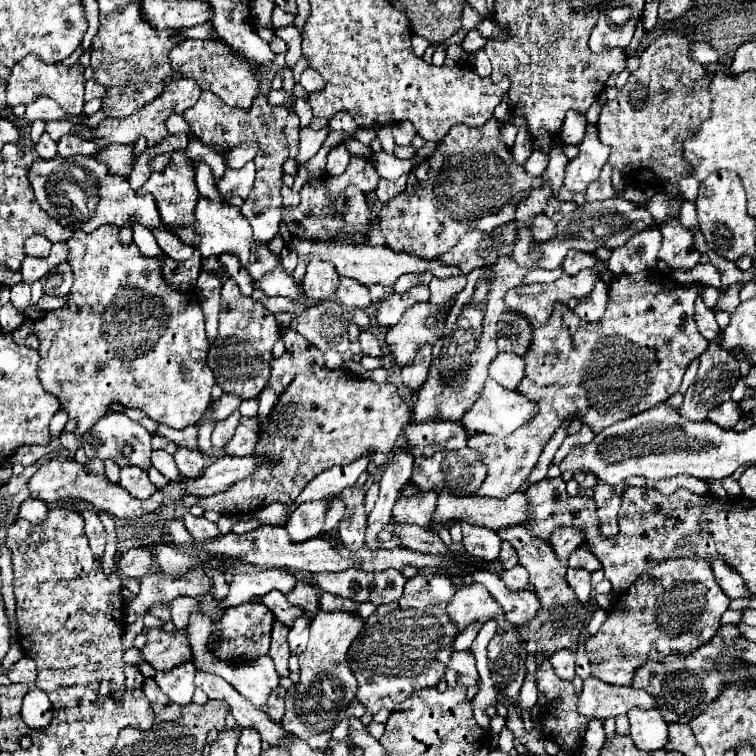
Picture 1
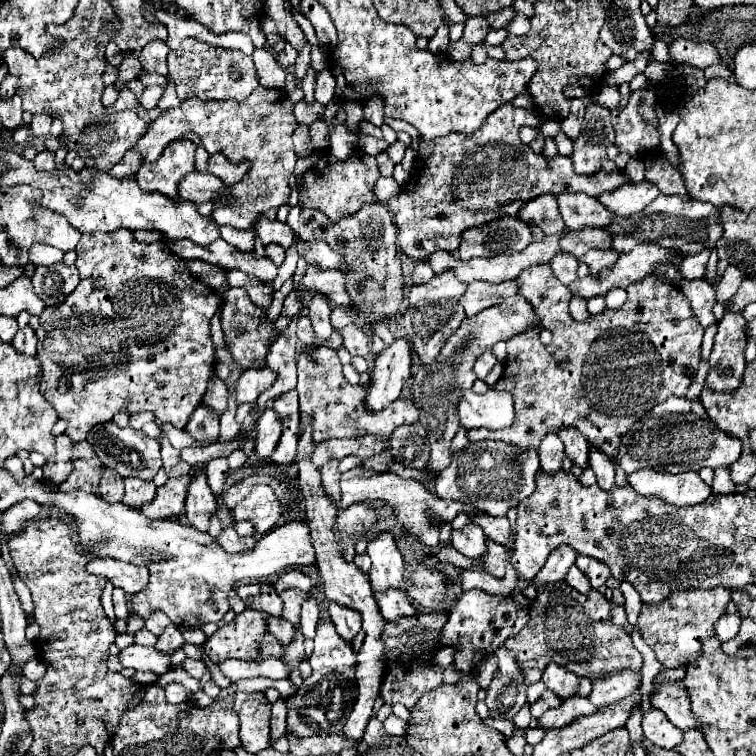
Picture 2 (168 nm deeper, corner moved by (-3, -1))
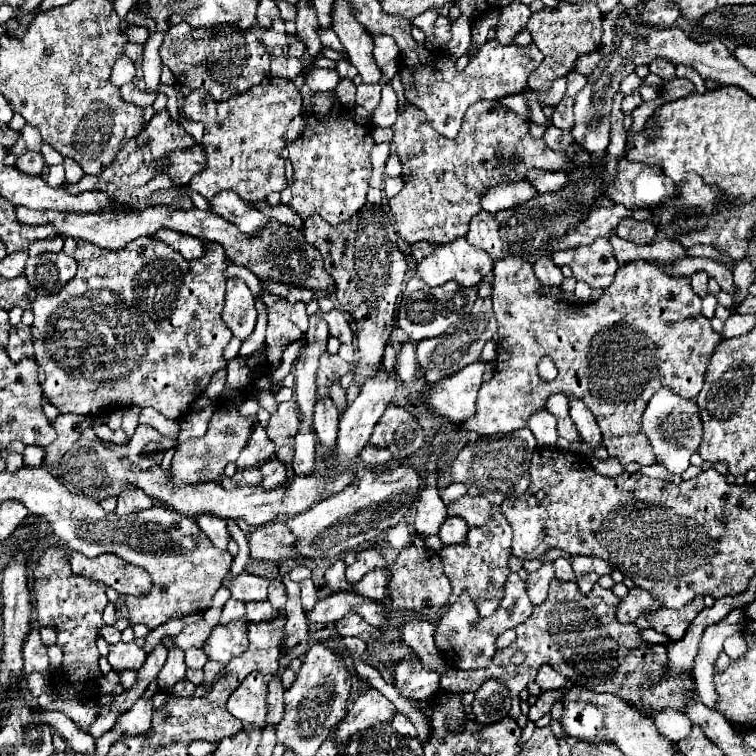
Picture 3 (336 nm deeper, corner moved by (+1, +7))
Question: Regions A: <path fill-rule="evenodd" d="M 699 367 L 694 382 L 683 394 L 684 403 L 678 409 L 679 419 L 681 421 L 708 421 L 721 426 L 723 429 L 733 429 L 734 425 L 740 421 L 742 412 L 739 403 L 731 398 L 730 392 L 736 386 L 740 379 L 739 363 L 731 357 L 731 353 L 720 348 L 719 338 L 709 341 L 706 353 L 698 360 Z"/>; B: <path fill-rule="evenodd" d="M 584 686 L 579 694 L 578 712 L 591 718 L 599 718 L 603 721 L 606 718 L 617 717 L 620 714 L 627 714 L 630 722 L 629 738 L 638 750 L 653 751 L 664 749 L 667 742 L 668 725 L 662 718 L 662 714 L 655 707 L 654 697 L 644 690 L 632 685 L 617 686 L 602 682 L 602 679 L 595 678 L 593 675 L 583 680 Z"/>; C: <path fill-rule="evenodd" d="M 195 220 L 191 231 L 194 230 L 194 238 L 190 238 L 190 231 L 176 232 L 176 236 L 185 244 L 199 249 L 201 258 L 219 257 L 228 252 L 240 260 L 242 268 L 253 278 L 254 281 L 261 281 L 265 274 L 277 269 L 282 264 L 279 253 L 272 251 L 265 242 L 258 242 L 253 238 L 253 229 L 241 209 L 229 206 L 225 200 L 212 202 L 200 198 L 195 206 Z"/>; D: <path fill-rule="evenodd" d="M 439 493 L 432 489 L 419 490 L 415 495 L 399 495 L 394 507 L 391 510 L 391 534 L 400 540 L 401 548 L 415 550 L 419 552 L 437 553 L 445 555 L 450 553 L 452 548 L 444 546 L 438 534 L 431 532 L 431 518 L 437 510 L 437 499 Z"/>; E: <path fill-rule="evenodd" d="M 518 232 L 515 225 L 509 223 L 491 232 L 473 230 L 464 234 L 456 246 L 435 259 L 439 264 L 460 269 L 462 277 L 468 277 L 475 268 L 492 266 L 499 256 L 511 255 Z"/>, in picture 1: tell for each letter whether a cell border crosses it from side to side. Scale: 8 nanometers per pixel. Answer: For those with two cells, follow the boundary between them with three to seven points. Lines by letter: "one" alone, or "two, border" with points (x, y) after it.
A: two, border (729, 399), (716, 405), (707, 414), (707, 418)
B: two, border (655, 707), (642, 708), (634, 706), (626, 713)
C: one
D: two, border (392, 523), (414, 523), (423, 528), (430, 529)
E: one

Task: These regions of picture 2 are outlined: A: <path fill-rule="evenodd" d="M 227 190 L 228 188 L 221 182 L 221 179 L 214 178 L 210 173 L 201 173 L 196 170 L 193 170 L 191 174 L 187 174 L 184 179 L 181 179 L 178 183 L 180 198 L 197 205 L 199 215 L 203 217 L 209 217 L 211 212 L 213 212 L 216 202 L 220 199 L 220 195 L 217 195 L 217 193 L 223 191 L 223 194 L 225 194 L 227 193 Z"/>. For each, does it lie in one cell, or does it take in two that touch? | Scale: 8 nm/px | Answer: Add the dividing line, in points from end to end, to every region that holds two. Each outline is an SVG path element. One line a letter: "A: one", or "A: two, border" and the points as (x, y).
A: one

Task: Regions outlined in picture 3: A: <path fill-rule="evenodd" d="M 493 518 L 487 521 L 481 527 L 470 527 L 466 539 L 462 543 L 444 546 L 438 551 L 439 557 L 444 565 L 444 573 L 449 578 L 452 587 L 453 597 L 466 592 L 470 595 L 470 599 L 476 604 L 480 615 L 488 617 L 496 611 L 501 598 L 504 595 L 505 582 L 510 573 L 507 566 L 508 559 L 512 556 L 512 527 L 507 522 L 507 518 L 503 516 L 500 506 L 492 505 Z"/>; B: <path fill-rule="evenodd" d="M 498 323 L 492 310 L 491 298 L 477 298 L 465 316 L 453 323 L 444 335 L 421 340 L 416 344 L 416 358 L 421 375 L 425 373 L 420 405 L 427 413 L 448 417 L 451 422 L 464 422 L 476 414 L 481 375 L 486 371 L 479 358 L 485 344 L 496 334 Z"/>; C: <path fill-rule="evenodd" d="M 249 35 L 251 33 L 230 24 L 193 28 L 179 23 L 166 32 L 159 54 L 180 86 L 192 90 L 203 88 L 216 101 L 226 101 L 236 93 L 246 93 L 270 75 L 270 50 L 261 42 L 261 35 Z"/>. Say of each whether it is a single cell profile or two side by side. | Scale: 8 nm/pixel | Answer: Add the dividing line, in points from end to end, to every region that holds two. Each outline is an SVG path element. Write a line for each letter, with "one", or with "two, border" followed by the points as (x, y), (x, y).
A: one
B: two, border (479, 362), (471, 362), (453, 374), (425, 386)
C: one

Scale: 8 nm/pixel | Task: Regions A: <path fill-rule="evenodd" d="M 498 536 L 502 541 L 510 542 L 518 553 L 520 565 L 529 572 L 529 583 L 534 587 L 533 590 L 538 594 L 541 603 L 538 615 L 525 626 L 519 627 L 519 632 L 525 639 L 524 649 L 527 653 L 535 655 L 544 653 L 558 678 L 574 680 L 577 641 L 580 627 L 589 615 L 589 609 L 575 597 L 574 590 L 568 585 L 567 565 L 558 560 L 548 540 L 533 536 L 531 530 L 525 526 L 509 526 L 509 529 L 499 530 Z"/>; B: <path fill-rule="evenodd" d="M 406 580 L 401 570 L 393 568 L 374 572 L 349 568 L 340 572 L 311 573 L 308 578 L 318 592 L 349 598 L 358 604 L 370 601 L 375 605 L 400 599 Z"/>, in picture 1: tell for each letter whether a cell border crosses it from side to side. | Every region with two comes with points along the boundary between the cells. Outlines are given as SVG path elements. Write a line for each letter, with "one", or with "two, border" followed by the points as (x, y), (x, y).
A: two, border (575, 651), (568, 647), (561, 647), (555, 649), (548, 656)
B: one

